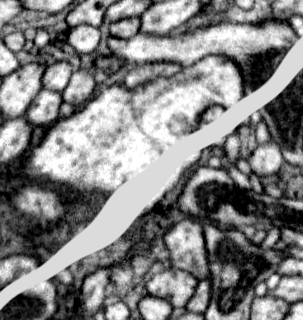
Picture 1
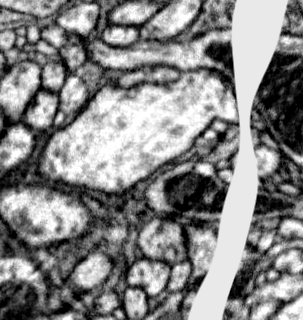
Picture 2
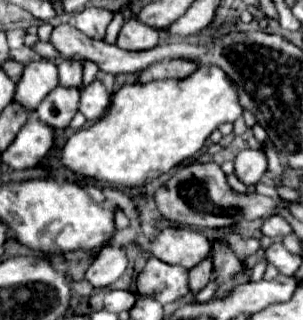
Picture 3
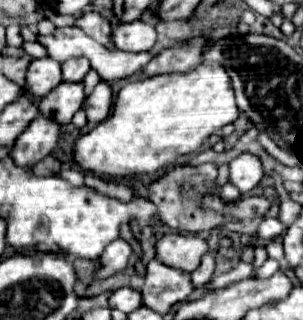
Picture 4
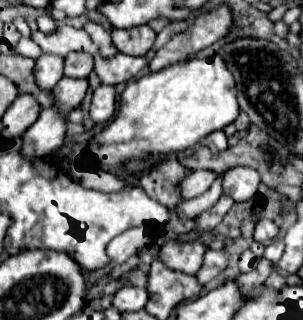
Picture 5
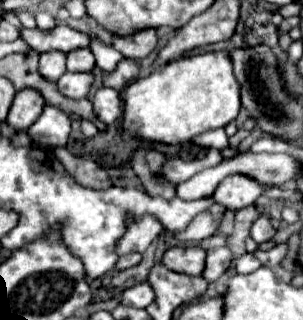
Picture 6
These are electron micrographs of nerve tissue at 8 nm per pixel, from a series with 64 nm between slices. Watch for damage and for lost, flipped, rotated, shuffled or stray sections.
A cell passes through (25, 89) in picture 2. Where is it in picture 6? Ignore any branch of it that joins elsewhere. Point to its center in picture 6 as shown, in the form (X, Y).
(52, 66)

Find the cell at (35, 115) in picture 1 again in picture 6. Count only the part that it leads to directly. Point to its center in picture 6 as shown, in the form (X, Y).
(73, 85)

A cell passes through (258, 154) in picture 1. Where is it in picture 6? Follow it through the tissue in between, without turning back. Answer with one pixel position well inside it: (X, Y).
(236, 193)

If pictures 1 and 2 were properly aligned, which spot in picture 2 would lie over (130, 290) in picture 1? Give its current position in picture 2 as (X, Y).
(115, 281)

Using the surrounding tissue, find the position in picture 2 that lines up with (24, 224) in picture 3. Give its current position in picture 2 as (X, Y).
(16, 223)

